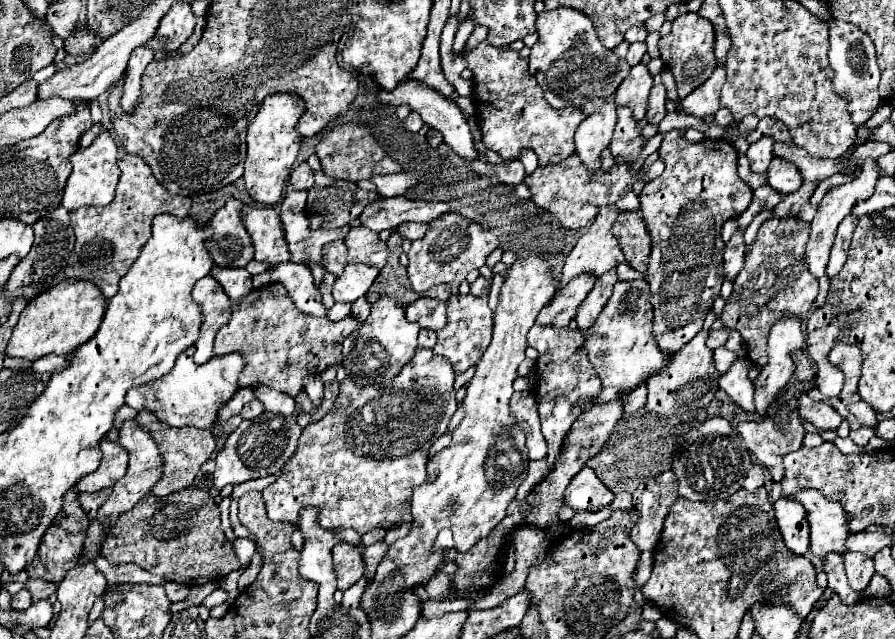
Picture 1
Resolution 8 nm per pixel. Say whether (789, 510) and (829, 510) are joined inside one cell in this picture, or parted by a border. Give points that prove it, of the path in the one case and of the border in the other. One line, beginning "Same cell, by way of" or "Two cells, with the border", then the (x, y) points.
Two cells, with the border (788, 497), (800, 503), (807, 514), (808, 530), (810, 532), (810, 551)

